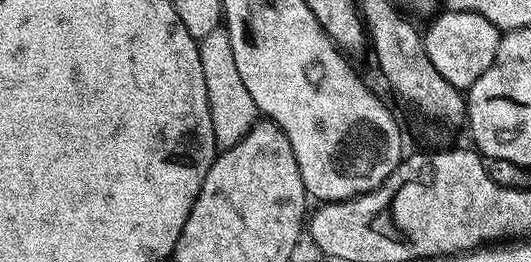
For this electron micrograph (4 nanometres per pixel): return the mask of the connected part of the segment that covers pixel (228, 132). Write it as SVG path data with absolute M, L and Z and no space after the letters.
M223 27L214 29L210 34L199 37L200 57L202 58L202 74L206 78L206 92L210 102L210 112L214 122L214 138L217 149L233 148L239 140L252 129L258 119L258 109L254 98L250 98L250 90L246 90L246 82L242 82L242 74L238 74L238 65L234 62L234 50L230 46L230 38Z

